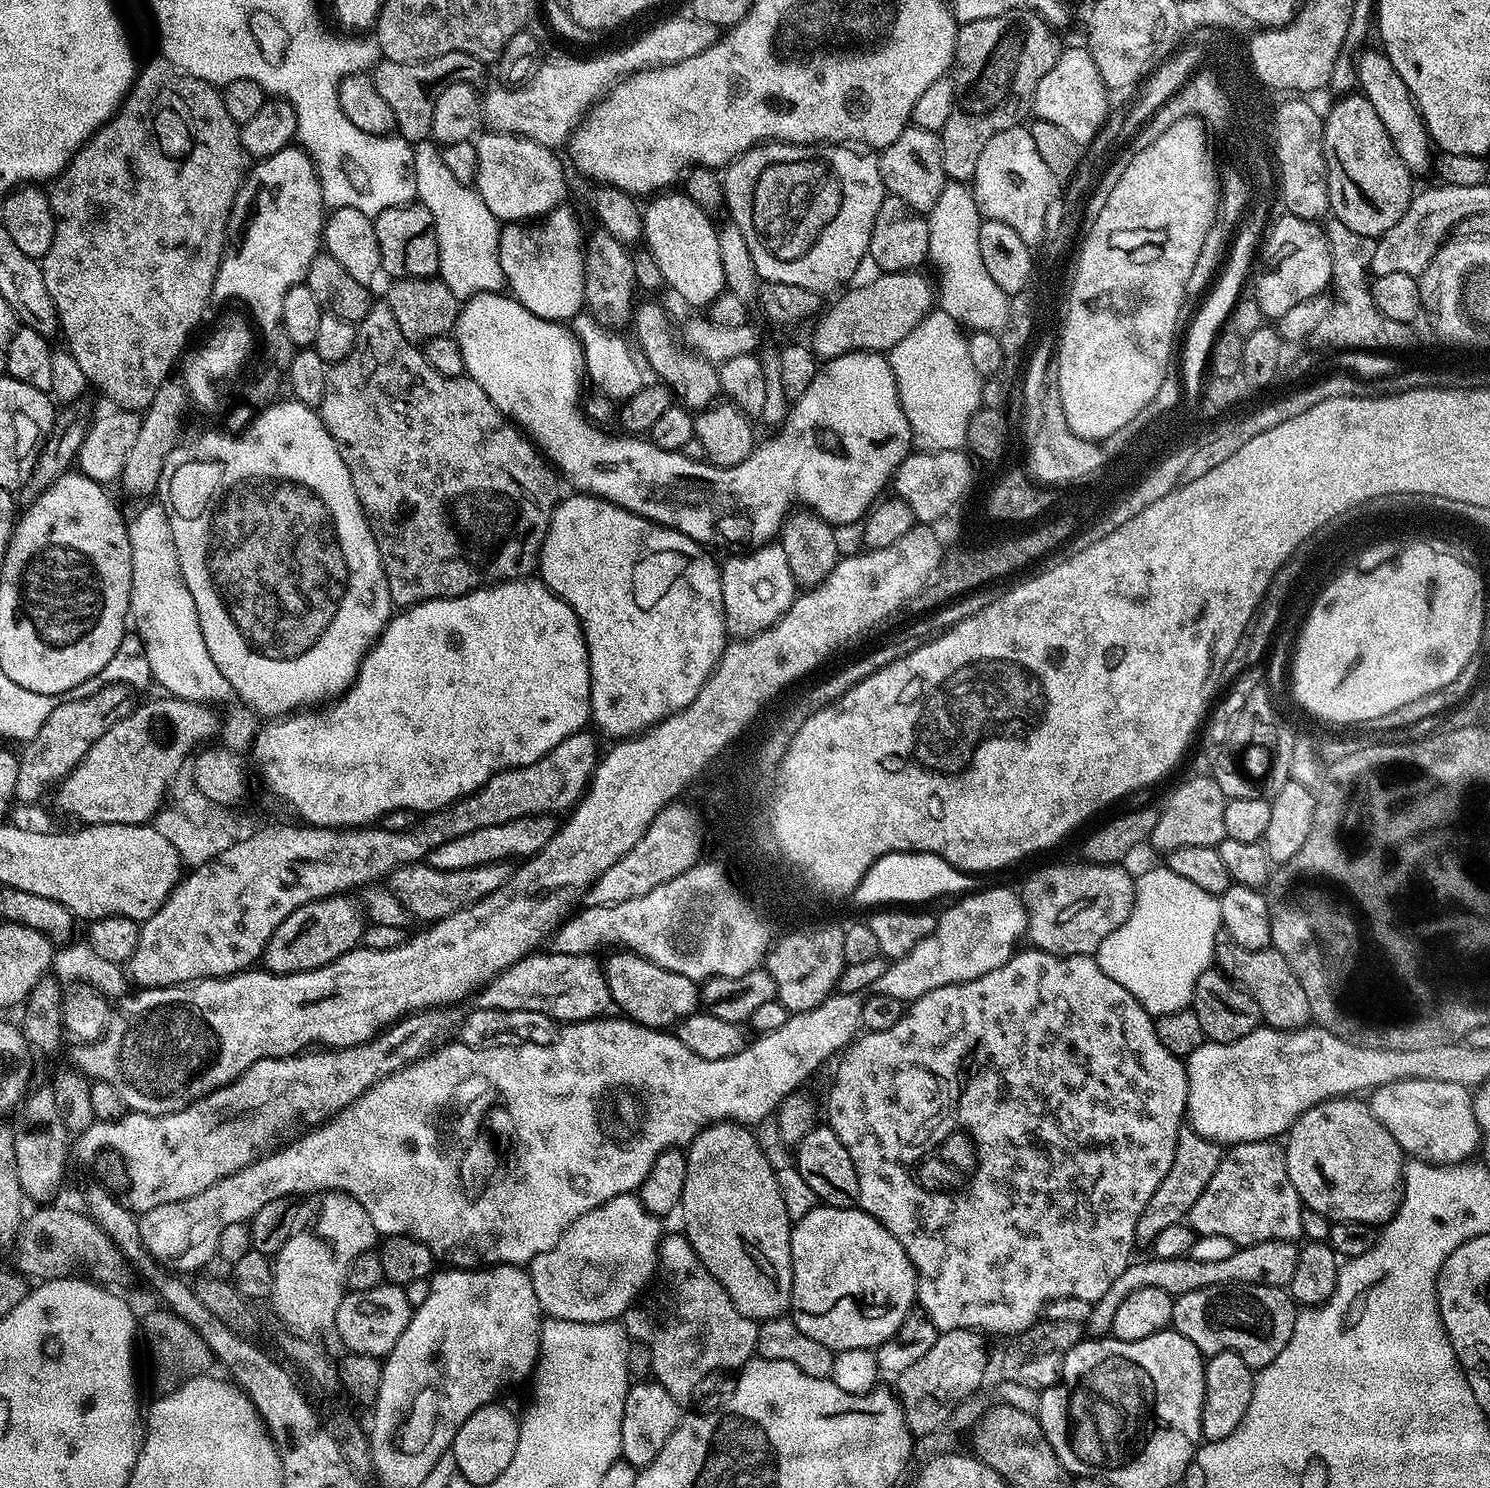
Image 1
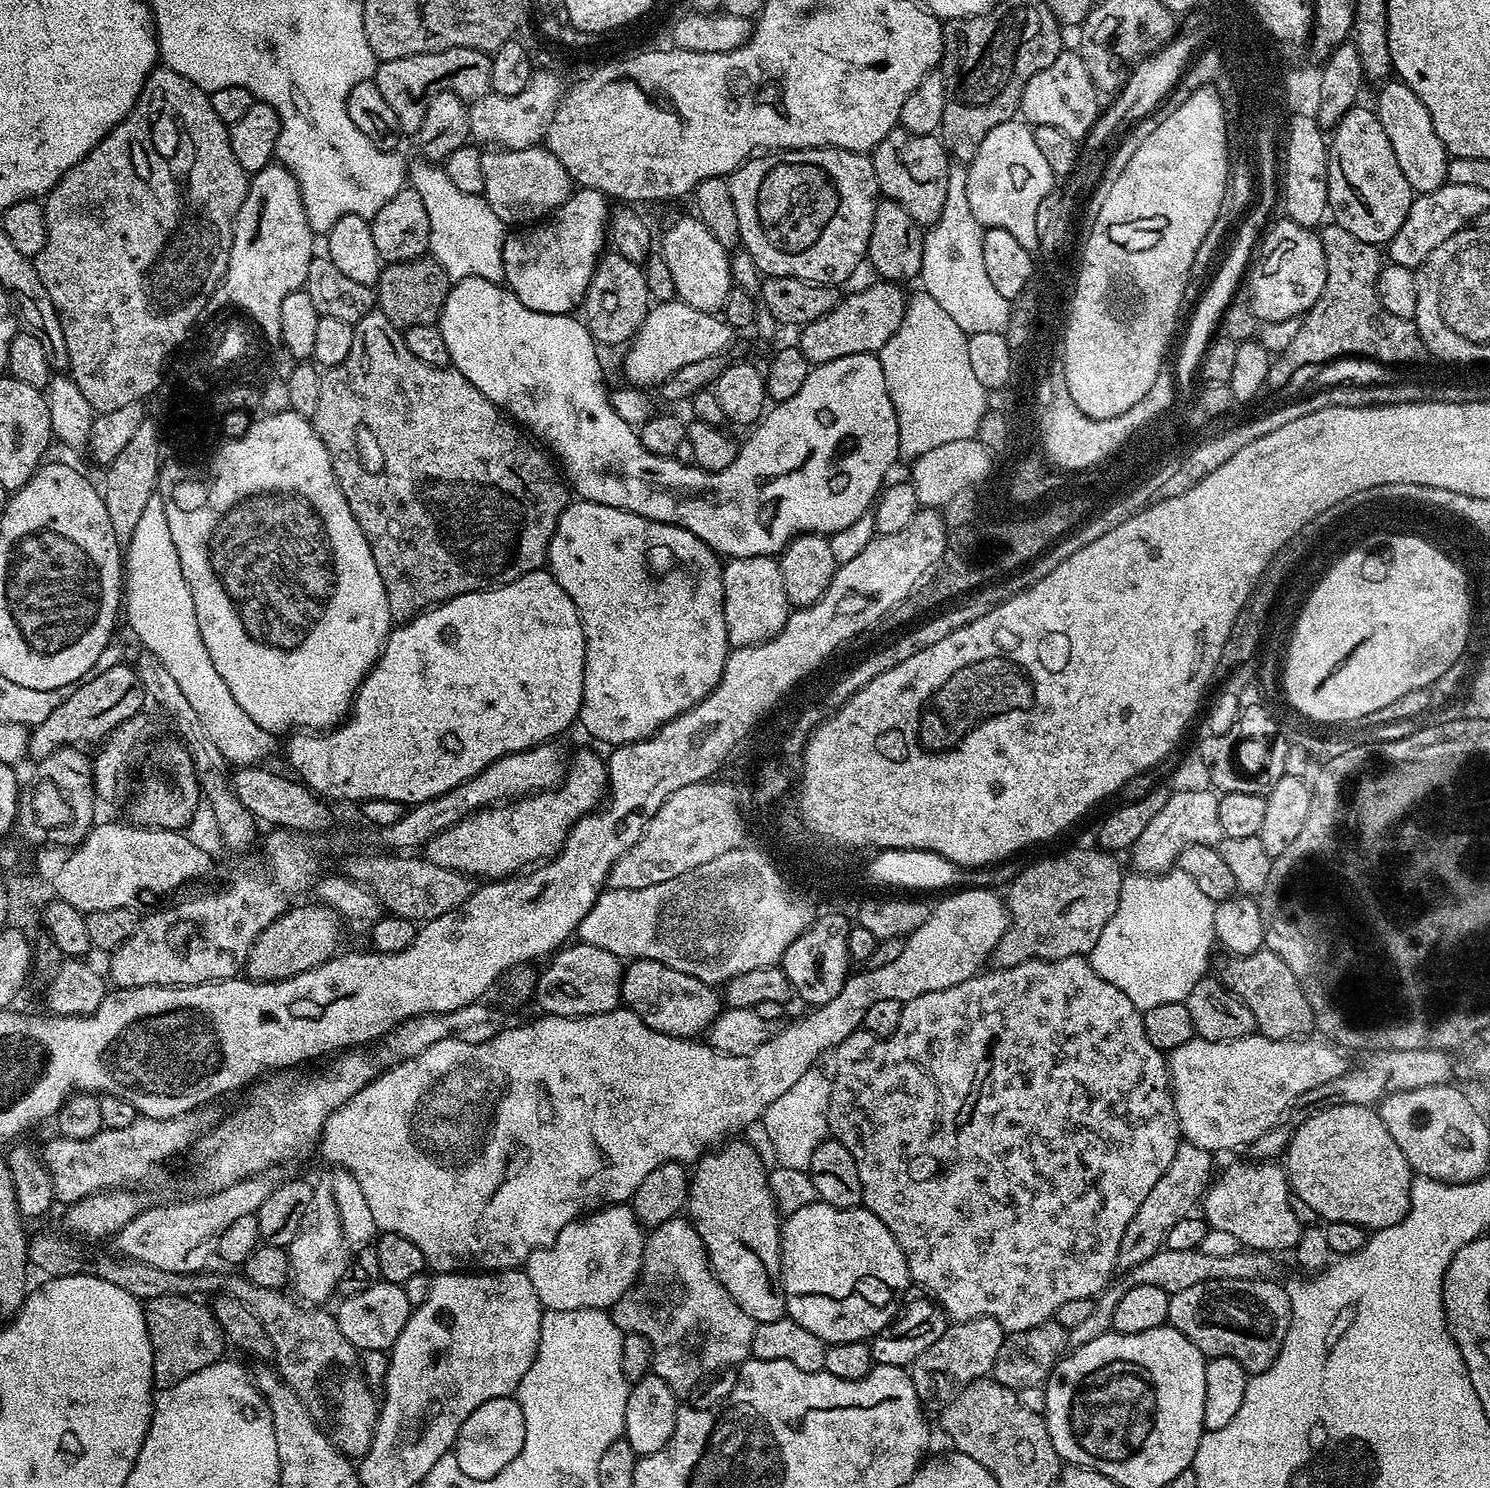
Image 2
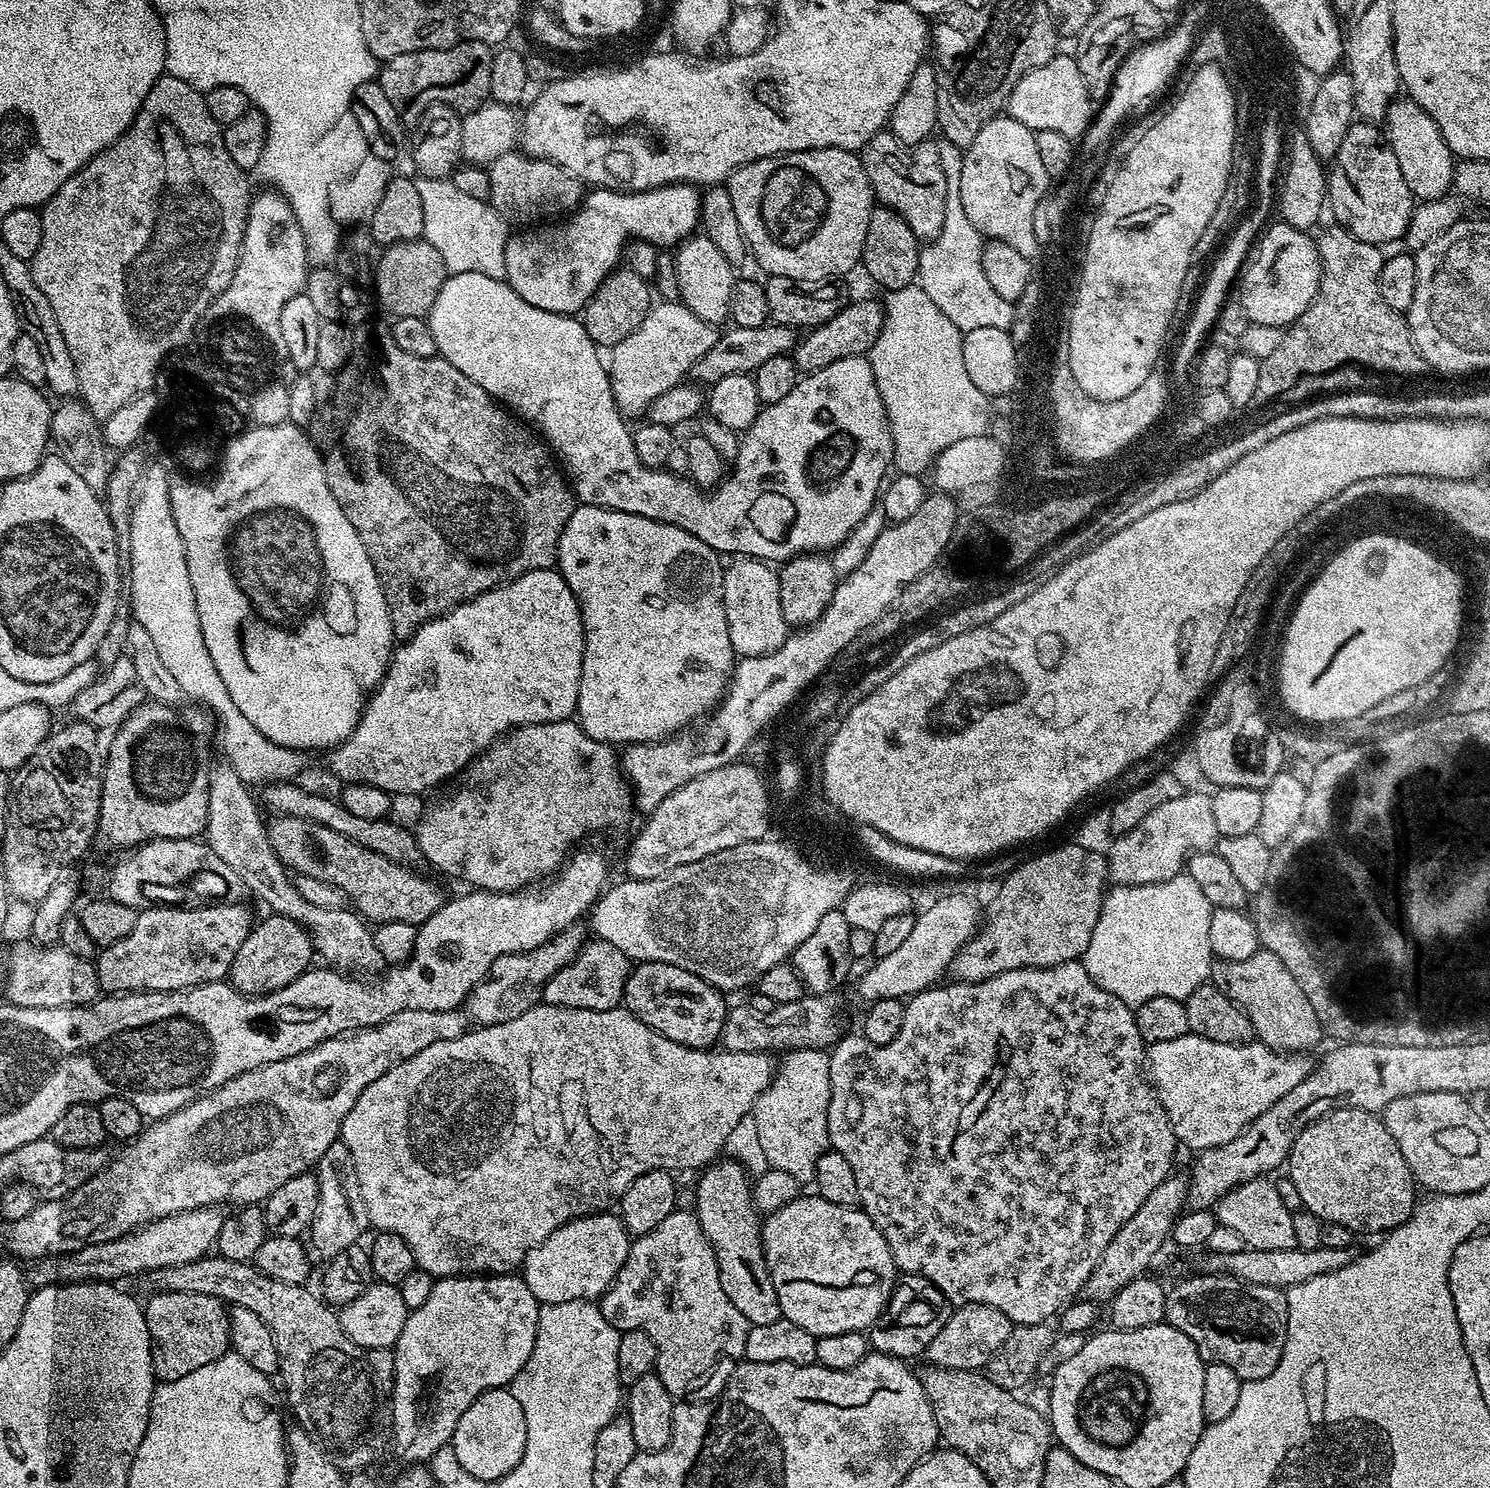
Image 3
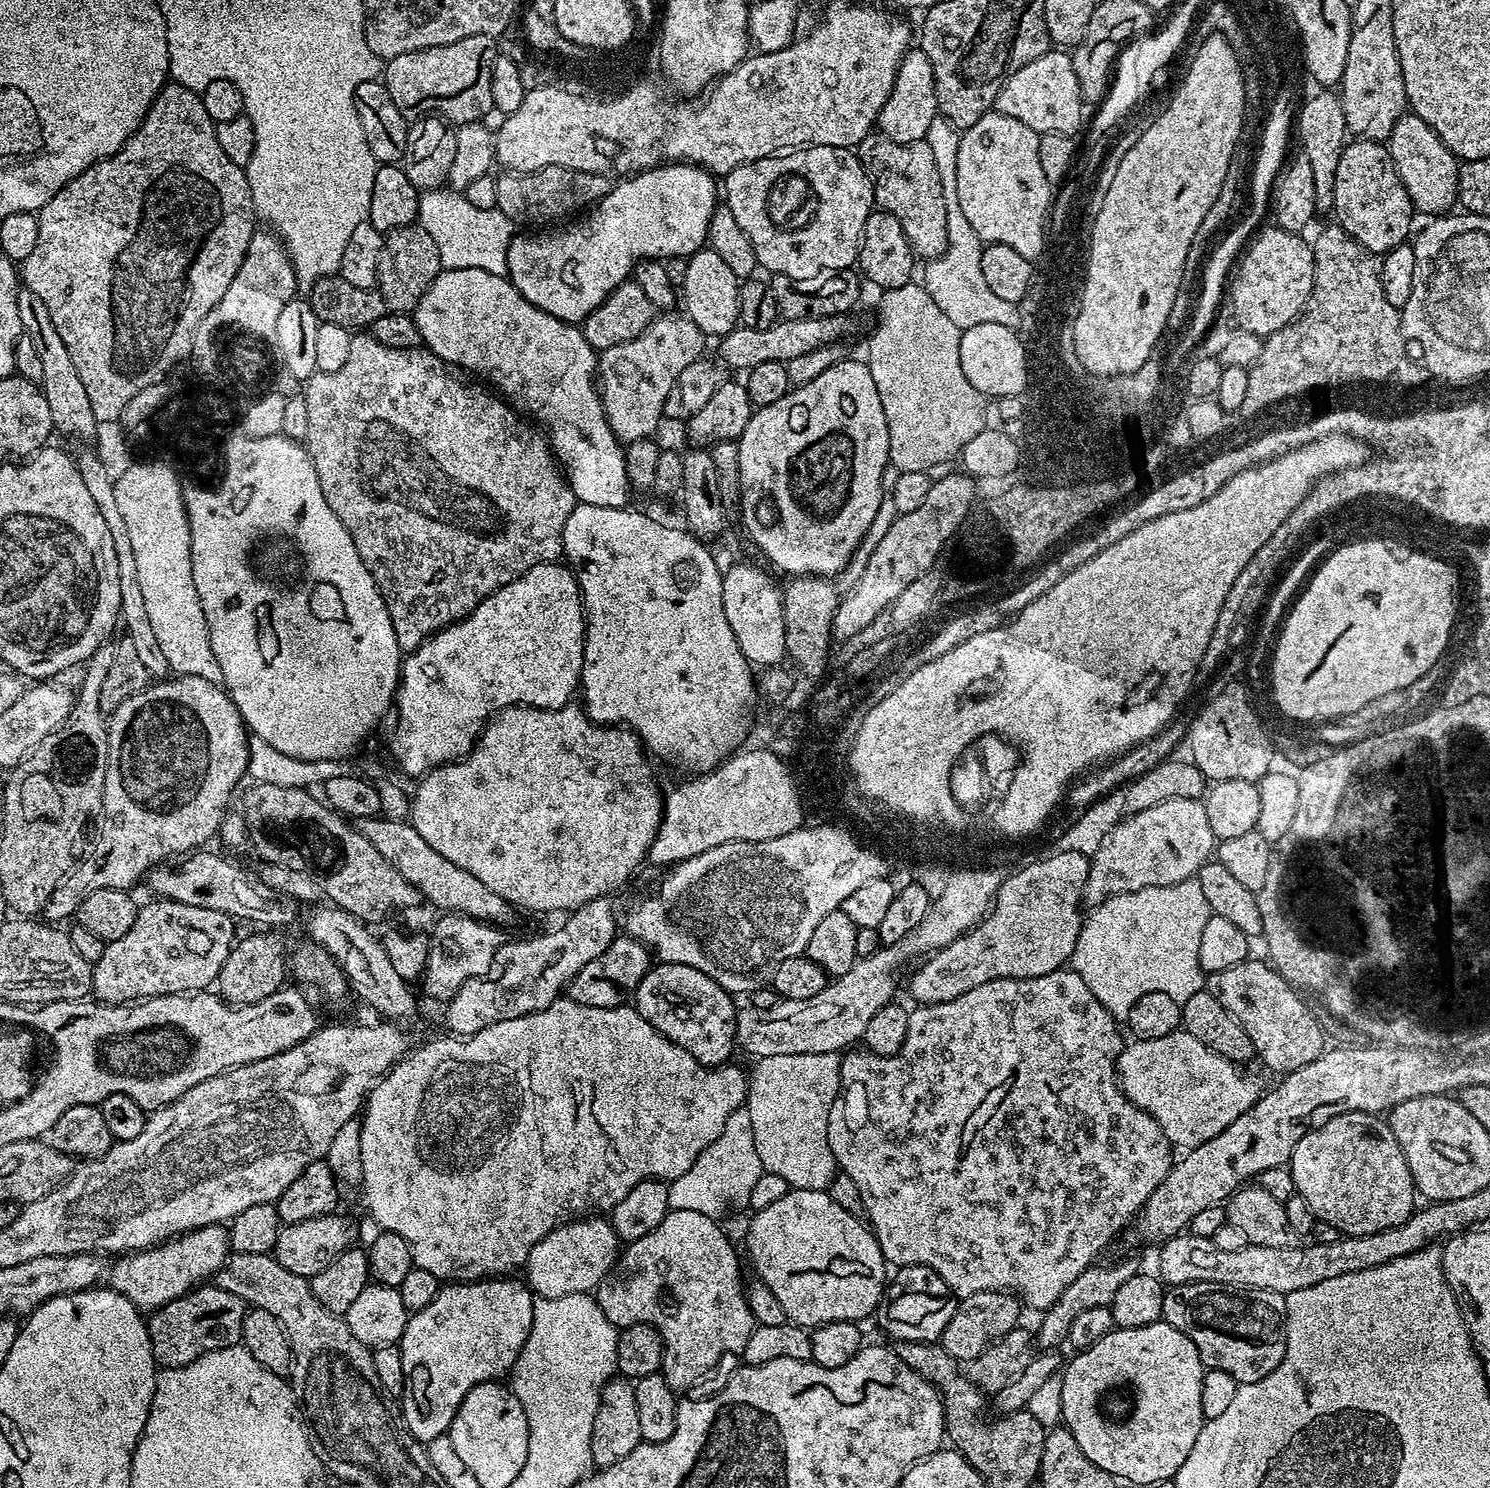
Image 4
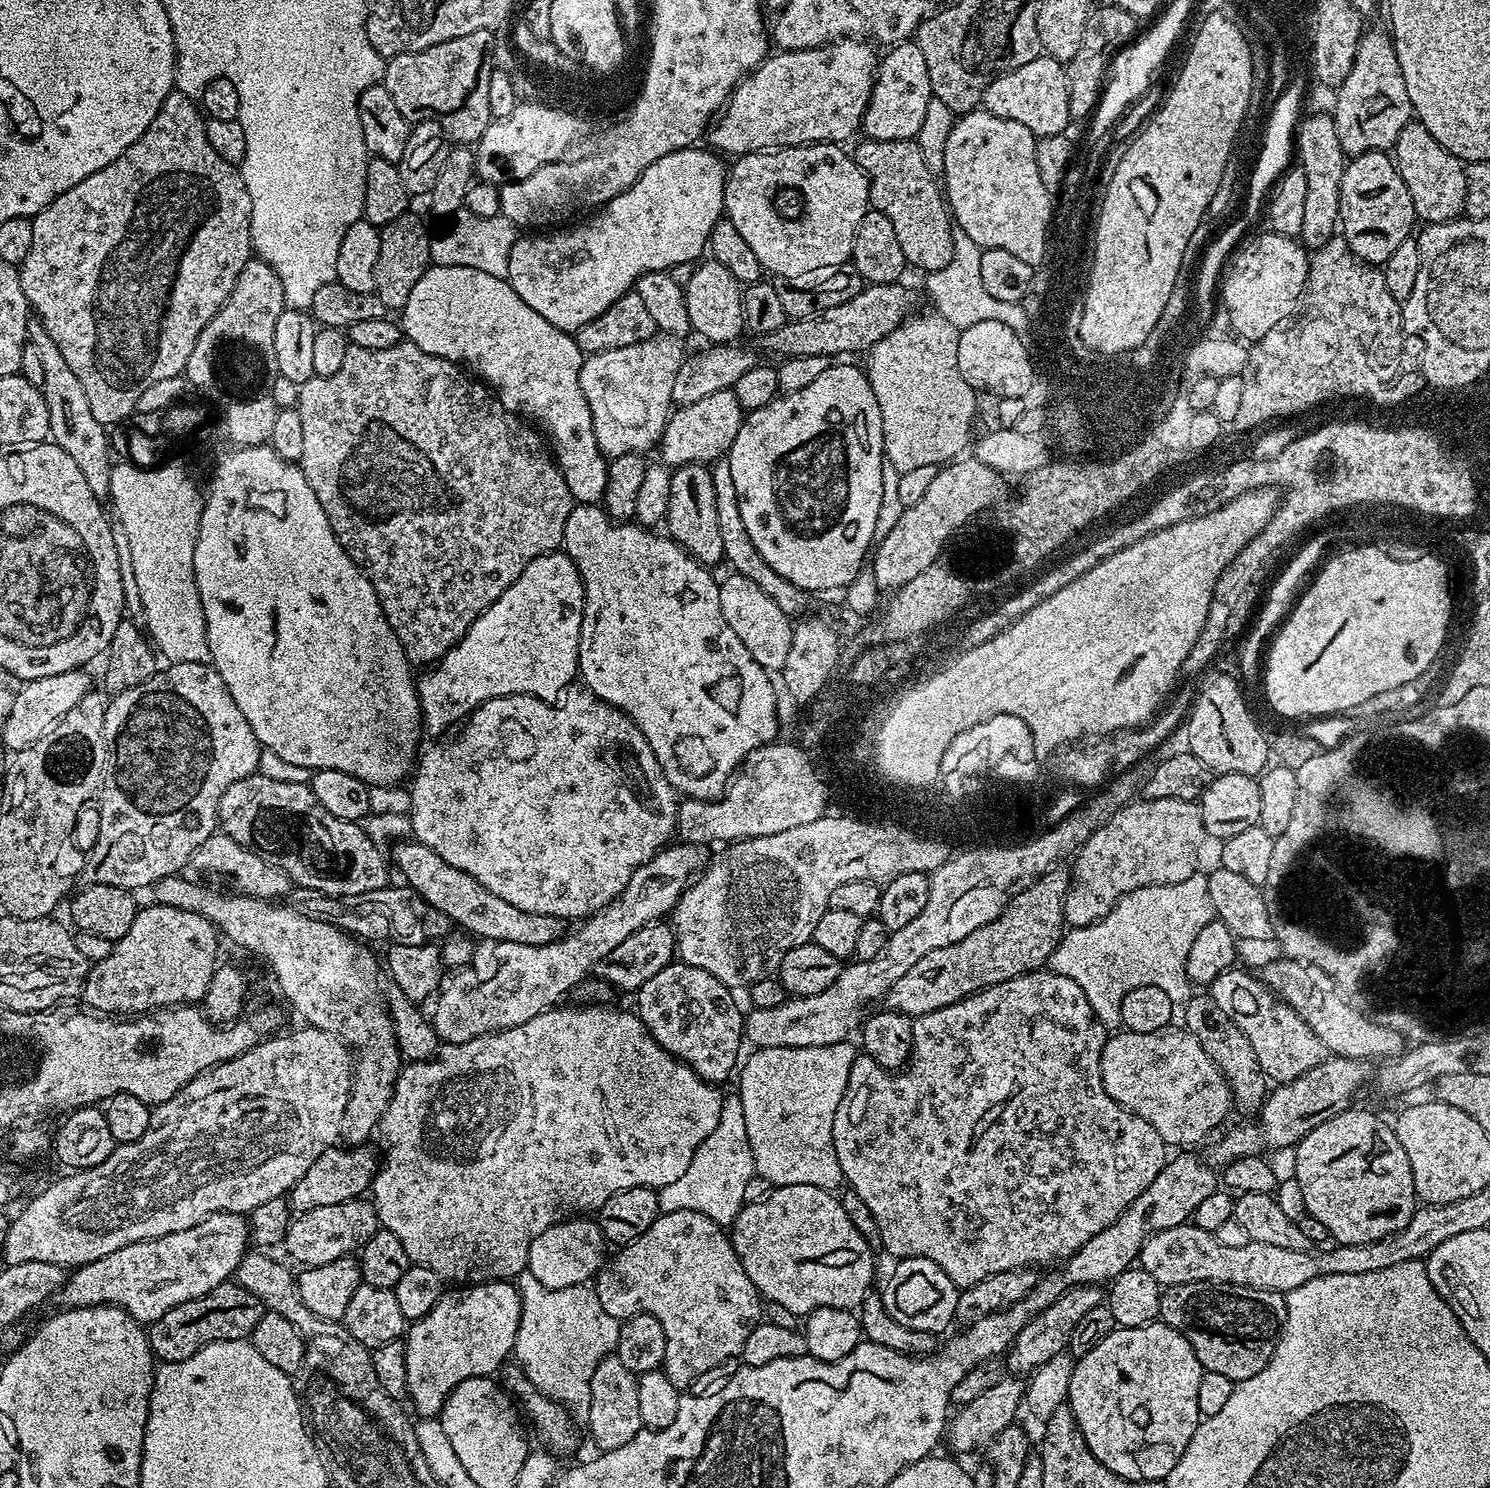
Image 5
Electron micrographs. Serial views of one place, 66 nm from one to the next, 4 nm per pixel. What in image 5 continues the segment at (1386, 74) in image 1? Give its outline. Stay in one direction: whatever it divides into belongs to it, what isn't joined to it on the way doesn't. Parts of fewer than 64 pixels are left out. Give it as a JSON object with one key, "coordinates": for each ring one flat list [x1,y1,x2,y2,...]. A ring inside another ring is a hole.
{"coordinates":[[1409,122,1398,134,1394,149,1394,163,1410,190,1410,202,1414,202,1417,217,1425,225,1441,224,1455,220,1463,213,1466,202,1465,165,1457,156,1450,154,1419,122]]}

